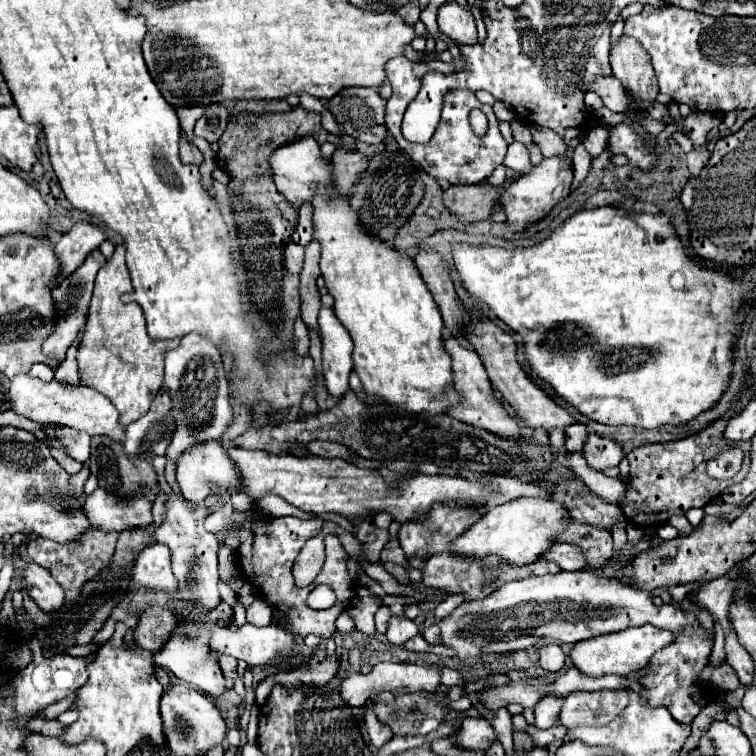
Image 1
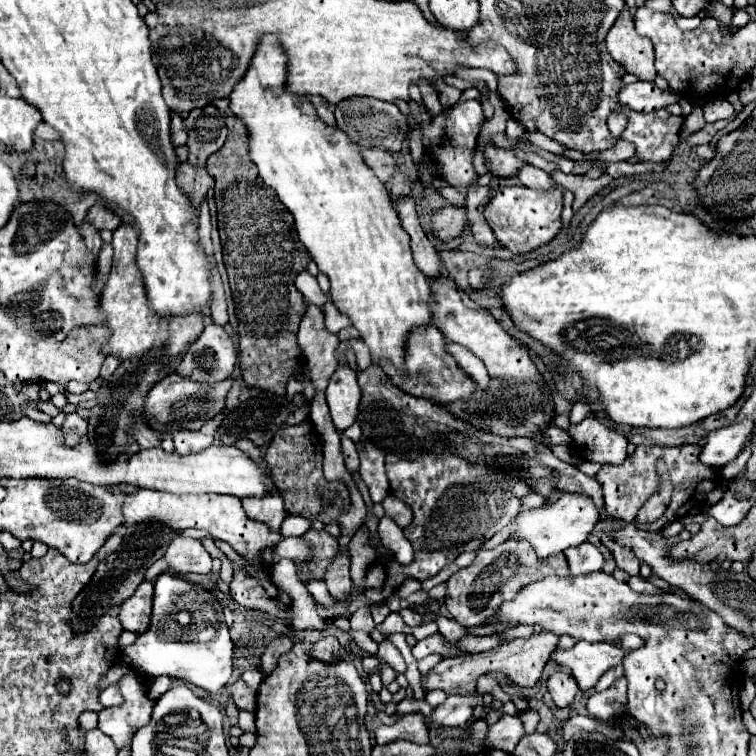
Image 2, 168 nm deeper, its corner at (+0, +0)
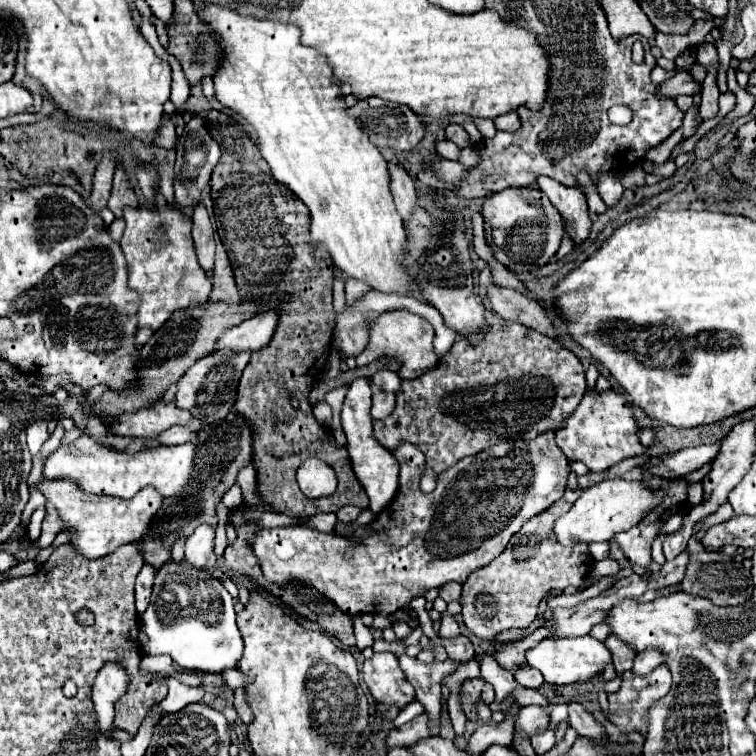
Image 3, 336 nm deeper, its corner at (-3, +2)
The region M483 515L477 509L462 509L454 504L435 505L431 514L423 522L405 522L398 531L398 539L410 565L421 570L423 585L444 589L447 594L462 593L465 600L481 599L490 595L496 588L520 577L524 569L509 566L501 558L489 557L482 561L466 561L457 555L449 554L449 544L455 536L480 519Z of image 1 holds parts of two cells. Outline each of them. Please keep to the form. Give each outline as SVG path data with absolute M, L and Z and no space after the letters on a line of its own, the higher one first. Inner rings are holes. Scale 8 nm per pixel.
M454 504L435 505L431 514L423 522L405 522L398 531L398 539L410 565L418 570L424 567L425 560L437 553L449 552L449 544L455 536L480 519L483 515L477 509L462 509Z
M449 552L437 553L425 560L424 567L421 567L421 578L423 585L444 589L447 594L462 593L465 600L481 599L490 595L496 588L505 585L508 581L520 577L524 569L516 569L516 566L509 566L501 558L489 557L482 561L466 561L457 555Z

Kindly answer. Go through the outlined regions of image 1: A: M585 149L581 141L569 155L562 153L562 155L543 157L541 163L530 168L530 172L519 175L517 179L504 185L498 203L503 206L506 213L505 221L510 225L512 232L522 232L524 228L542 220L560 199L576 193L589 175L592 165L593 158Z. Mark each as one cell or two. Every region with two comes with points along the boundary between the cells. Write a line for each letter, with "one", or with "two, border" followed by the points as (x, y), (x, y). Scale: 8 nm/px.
A: two, border (569, 154), (573, 171), (569, 185), (571, 194)

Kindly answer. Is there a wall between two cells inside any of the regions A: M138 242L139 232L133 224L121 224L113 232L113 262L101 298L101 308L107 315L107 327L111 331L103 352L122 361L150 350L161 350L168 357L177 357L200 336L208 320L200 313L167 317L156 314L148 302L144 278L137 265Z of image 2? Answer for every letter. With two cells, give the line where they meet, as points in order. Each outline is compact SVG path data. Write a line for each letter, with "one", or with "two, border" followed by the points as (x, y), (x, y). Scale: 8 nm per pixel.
A: one

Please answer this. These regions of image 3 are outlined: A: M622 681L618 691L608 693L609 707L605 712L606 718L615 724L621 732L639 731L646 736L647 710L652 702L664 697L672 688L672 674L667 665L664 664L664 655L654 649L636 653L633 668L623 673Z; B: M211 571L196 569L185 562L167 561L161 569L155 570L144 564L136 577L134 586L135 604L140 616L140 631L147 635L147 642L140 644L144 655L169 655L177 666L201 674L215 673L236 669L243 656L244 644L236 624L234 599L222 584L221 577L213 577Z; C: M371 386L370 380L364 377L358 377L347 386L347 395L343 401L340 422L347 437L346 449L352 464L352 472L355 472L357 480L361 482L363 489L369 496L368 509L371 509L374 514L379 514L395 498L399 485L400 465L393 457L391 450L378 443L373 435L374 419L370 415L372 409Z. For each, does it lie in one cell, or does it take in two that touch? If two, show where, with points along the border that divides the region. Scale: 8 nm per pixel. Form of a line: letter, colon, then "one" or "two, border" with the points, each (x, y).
A: two, border (663, 664), (659, 664), (648, 673), (641, 675), (630, 672)
B: two, border (156, 570), (149, 603), (139, 615)
C: one

